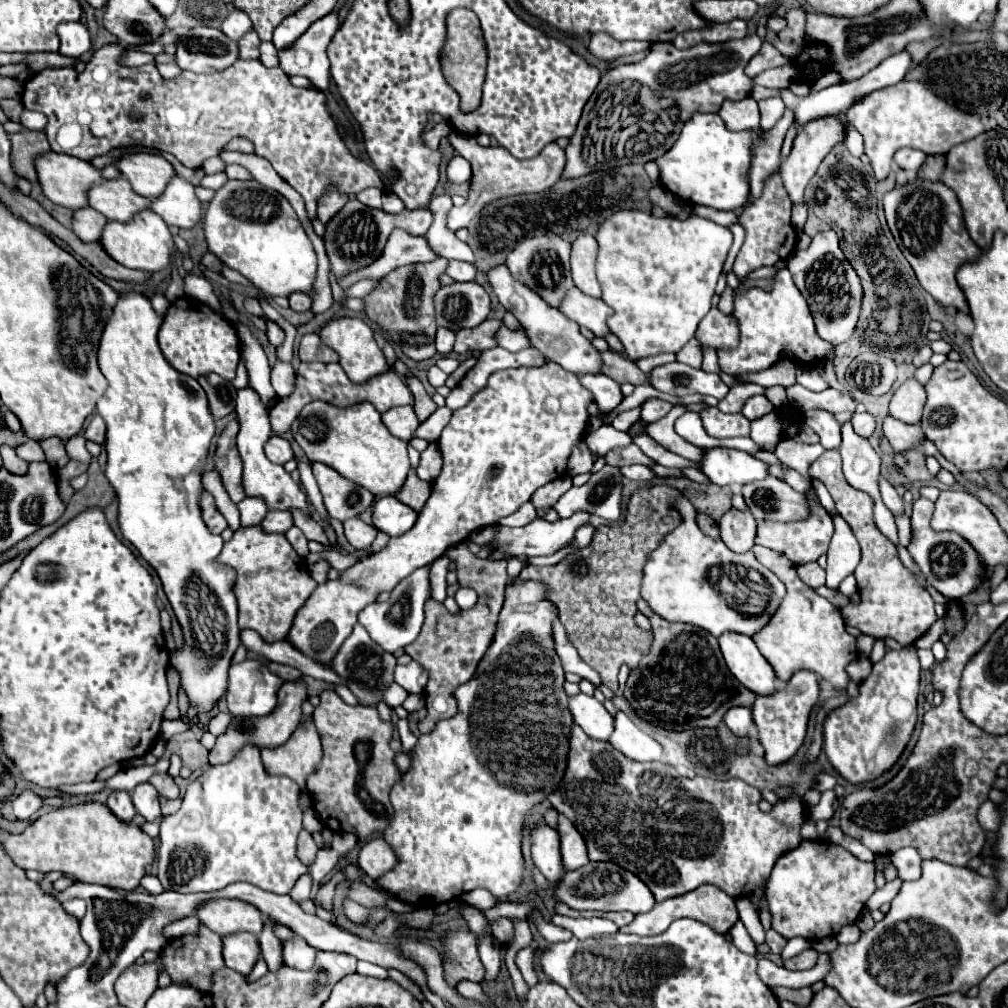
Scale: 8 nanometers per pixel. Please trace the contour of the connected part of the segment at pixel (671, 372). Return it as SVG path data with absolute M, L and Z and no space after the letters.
M670 362L666 366L658 366L652 370L652 386L660 392L668 392L674 396L686 394L708 394L716 400L722 400L728 394L728 386L720 380L718 374L708 374L704 370L696 370L688 364Z

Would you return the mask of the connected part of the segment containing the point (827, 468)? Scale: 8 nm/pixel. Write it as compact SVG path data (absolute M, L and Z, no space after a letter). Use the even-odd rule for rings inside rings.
M836 450L824 452L816 462L812 462L808 474L812 480L820 480L828 488L830 496L836 502L840 516L852 528L852 532L860 544L860 550L862 550L860 564L854 570L854 576L858 582L860 604L848 604L848 606L840 608L846 624L858 628L862 634L868 634L868 636L876 636L876 638L890 636L892 640L896 640L900 644L916 642L938 620L938 616L934 612L934 600L930 598L928 590L918 584L914 574L904 568L904 564L898 558L896 546L876 528L876 524L872 520L874 500L868 494L852 488L844 480L842 460Z

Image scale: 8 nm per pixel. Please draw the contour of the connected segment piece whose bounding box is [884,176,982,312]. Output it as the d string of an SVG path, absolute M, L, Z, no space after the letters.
M914 176L906 184L896 186L884 194L884 212L892 236L914 268L920 286L942 306L952 306L956 310L968 312L964 292L956 284L956 272L960 264L976 260L982 250L972 242L964 228L960 232L954 232L946 222L950 214L962 214L956 194L942 182L920 180L920 176Z

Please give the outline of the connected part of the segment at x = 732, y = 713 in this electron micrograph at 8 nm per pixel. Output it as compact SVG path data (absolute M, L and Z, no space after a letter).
M730 708L724 716L724 724L736 734L736 736L746 736L752 722L752 710L750 708Z

